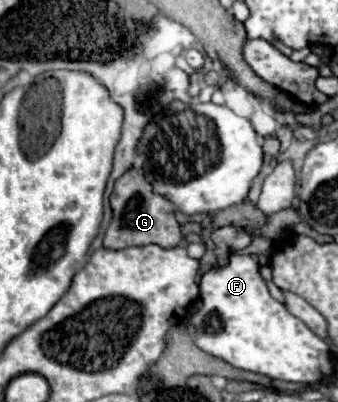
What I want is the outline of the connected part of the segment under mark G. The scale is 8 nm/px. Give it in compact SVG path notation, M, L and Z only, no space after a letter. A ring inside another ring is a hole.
M130 170L122 178L118 178L114 186L114 194L110 196L112 204L112 222L104 236L104 248L126 248L126 246L144 246L144 244L158 244L162 248L178 246L184 238L180 226L174 218L174 206L164 198L152 192L152 186L144 180L142 170Z

